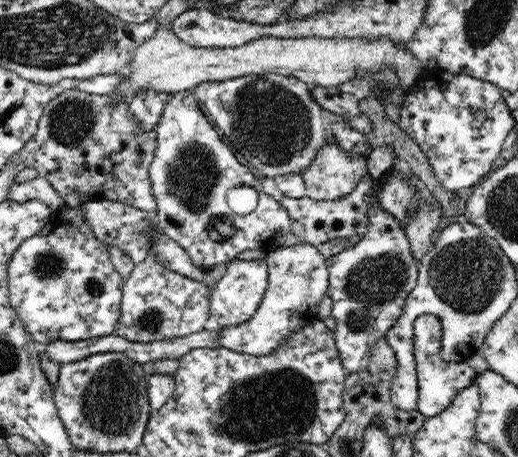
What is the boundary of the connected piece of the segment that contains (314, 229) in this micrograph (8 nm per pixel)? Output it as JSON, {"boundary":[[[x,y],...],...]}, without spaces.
{"boundary":[[[257,174],[255,176],[262,183],[265,193],[269,194],[271,198],[275,198],[287,210],[288,216],[291,219],[289,229],[298,237],[299,244],[306,243],[319,246],[321,243],[325,243],[325,241],[339,237],[348,238],[351,235],[363,236],[367,233],[367,209],[369,197],[372,193],[371,183],[374,180],[369,178],[369,176],[363,178],[351,194],[333,201],[317,201],[307,196],[301,199],[289,198],[277,187],[273,179],[258,176]]]}

